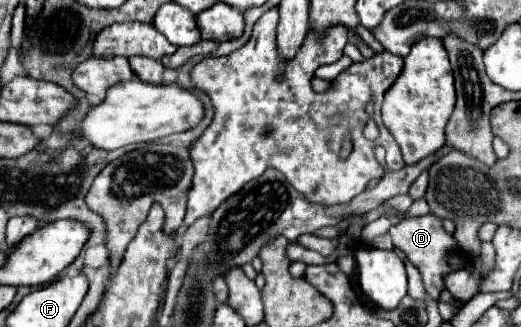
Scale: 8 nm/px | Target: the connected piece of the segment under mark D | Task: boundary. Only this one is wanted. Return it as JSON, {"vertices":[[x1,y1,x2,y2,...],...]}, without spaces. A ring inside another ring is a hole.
{"vertices":[[423,215,423,217,403,219,401,223,397,223,397,225,393,225,389,229,389,235,393,239,393,245,397,249,401,249,409,257,409,261,419,269,419,273,423,277,423,283,425,283,425,289,429,291,429,295,433,299,437,299,439,291,445,287,443,285,443,275,453,269,449,265,449,257,455,253,455,247,457,247,453,235,447,235,443,231,441,219,435,217,435,215]]}

